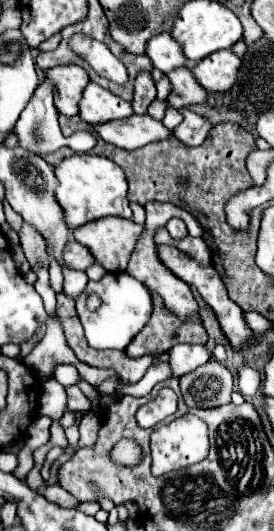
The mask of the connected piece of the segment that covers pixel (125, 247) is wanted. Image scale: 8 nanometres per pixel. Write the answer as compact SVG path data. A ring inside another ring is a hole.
M101 218L83 228L73 230L73 238L89 248L93 258L107 272L125 272L127 260L143 234L145 226L135 224L127 218Z

